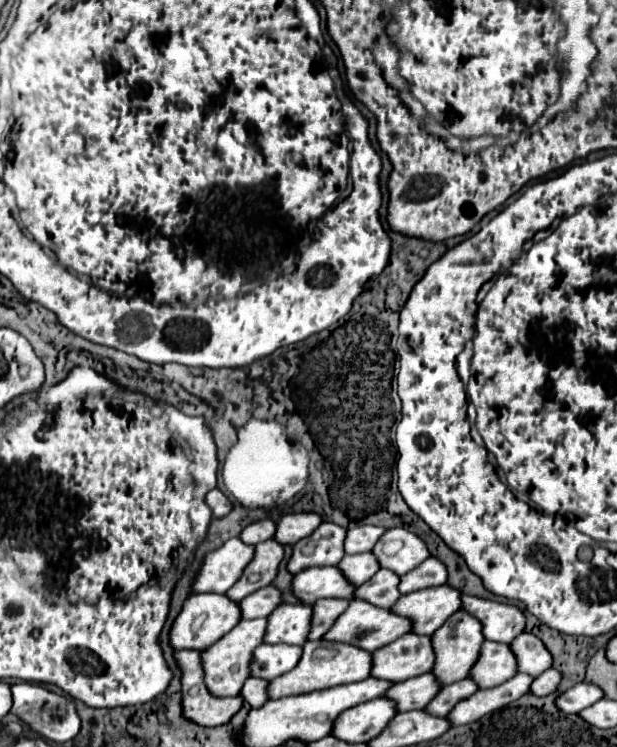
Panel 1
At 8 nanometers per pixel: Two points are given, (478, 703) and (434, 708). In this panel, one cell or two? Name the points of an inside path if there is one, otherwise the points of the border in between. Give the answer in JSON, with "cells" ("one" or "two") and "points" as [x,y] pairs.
{"cells":"two","points":[[447,717],[459,702],[466,700],[480,689]]}

